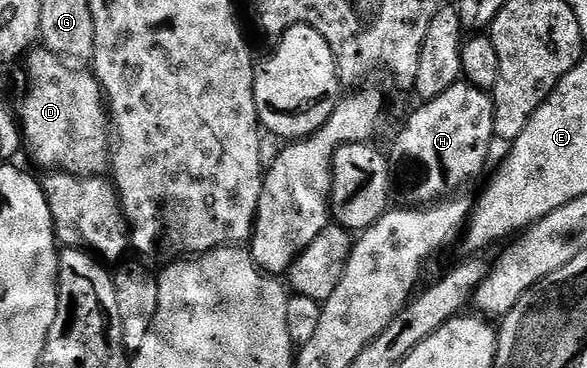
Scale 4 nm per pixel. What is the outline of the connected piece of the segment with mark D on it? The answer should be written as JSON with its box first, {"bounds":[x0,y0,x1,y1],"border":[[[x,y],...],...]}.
{"bounds":[19,48,111,176],"border":[[[37,48],[28,55],[29,91],[25,94],[21,106],[19,102],[19,117],[21,133],[27,154],[34,158],[49,172],[66,172],[68,174],[84,174],[86,176],[101,176],[111,166],[111,119],[107,109],[105,95],[97,82],[96,74],[85,70],[72,70],[68,61],[62,60],[50,50]]]}

